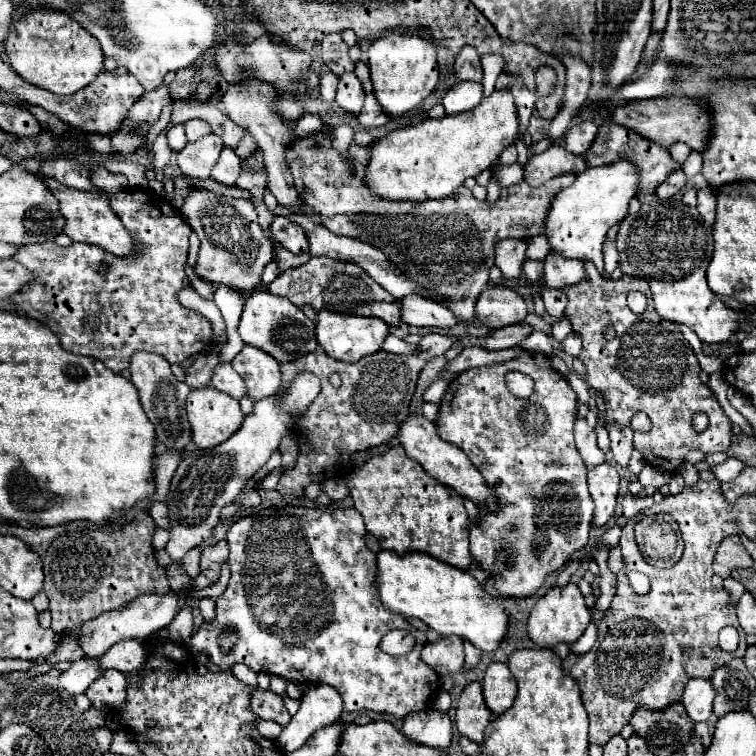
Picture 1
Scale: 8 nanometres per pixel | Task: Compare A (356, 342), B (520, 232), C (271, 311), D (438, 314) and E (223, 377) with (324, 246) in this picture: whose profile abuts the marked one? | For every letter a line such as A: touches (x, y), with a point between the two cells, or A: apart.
A: apart
B: touches (373, 247)
C: apart
D: touches (405, 295)
E: apart

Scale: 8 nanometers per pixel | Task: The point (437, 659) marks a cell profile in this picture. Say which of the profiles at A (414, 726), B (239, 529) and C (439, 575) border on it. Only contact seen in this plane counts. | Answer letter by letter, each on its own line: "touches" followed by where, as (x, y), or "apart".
A: apart
B: touches (426, 663)
C: touches (451, 635)

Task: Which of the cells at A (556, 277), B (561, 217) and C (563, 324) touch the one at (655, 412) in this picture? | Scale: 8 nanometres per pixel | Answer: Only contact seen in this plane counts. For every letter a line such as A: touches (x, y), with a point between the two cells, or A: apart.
A: touches (581, 280)
B: touches (596, 267)
C: touches (569, 321)

